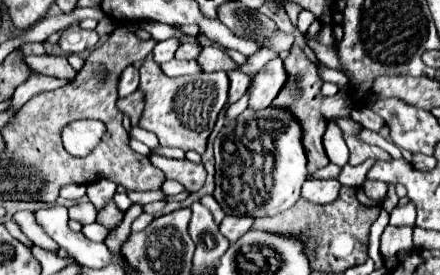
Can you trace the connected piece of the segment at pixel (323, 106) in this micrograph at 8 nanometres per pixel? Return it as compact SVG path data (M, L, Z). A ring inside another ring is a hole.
M292 45L290 55L284 59L284 69L286 69L286 83L280 89L280 93L276 95L276 99L272 101L270 107L290 111L290 115L302 125L302 131L304 131L302 145L304 145L306 159L308 159L308 173L314 173L316 169L330 163L330 159L328 159L328 155L324 151L324 145L322 145L322 135L326 131L328 121L336 119L336 117L348 117L350 111L354 109L354 103L352 103L352 99L348 97L346 91L340 91L334 97L324 97L320 93L322 81L318 77L316 63L298 45Z

